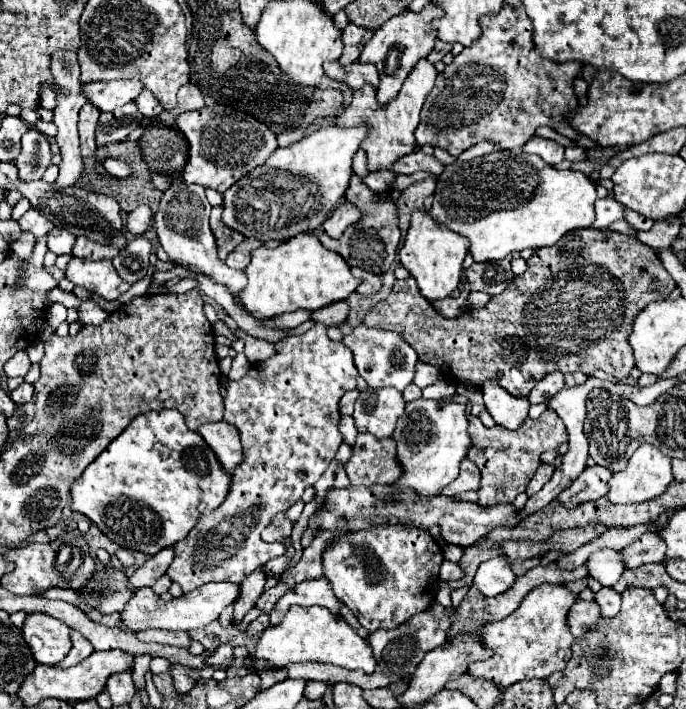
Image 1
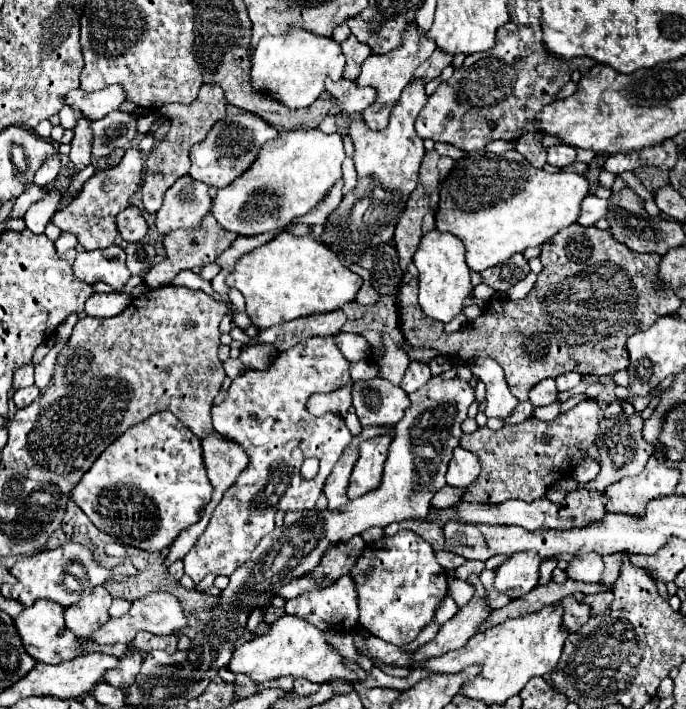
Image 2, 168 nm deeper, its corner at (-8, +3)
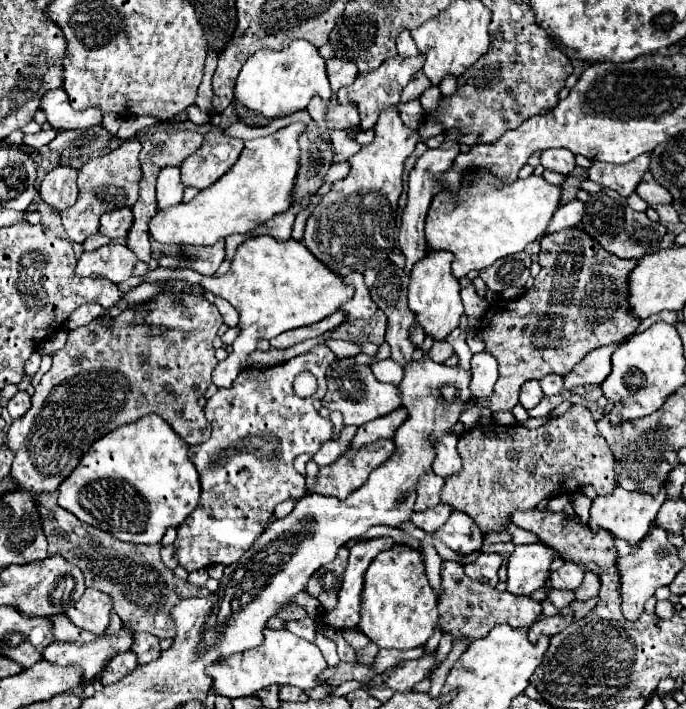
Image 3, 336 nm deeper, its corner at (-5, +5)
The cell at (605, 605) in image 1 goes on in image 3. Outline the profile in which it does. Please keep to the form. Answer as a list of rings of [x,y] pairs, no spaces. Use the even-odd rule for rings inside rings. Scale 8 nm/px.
[[[595,598],[585,600],[585,602],[579,602],[579,600],[571,602],[571,604],[569,604],[569,608],[571,608],[571,616],[573,616],[575,620],[579,620],[579,618],[587,616],[587,612],[591,612],[591,610],[595,608],[595,604],[597,604],[597,600],[595,600]]]

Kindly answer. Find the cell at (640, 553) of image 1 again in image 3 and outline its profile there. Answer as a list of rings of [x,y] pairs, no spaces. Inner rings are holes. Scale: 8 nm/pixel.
[[[587,572],[583,584],[575,590],[575,600],[589,600],[597,596],[597,590],[599,590],[599,578],[593,572]]]

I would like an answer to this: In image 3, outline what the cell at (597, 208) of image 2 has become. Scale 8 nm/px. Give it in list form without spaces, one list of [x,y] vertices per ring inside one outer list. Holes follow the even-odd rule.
[[[571,200],[569,204],[557,208],[557,212],[553,214],[545,234],[553,234],[553,232],[559,232],[559,230],[565,230],[565,228],[573,228],[581,222],[581,218],[583,218],[583,202]]]

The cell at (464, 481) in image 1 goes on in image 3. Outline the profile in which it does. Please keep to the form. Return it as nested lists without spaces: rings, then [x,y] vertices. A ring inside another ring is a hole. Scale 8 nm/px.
[[[443,434],[441,438],[429,436],[433,448],[435,448],[435,460],[433,460],[433,474],[437,476],[451,476],[459,472],[461,460],[457,452],[457,436]]]

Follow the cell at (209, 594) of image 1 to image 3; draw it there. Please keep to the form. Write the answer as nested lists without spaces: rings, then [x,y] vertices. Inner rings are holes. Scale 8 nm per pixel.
[[[121,628],[119,634],[107,638],[101,634],[99,644],[49,644],[43,650],[43,660],[57,664],[57,666],[71,666],[77,664],[83,670],[81,684],[91,682],[111,660],[111,656],[125,652],[131,648],[133,632]]]

